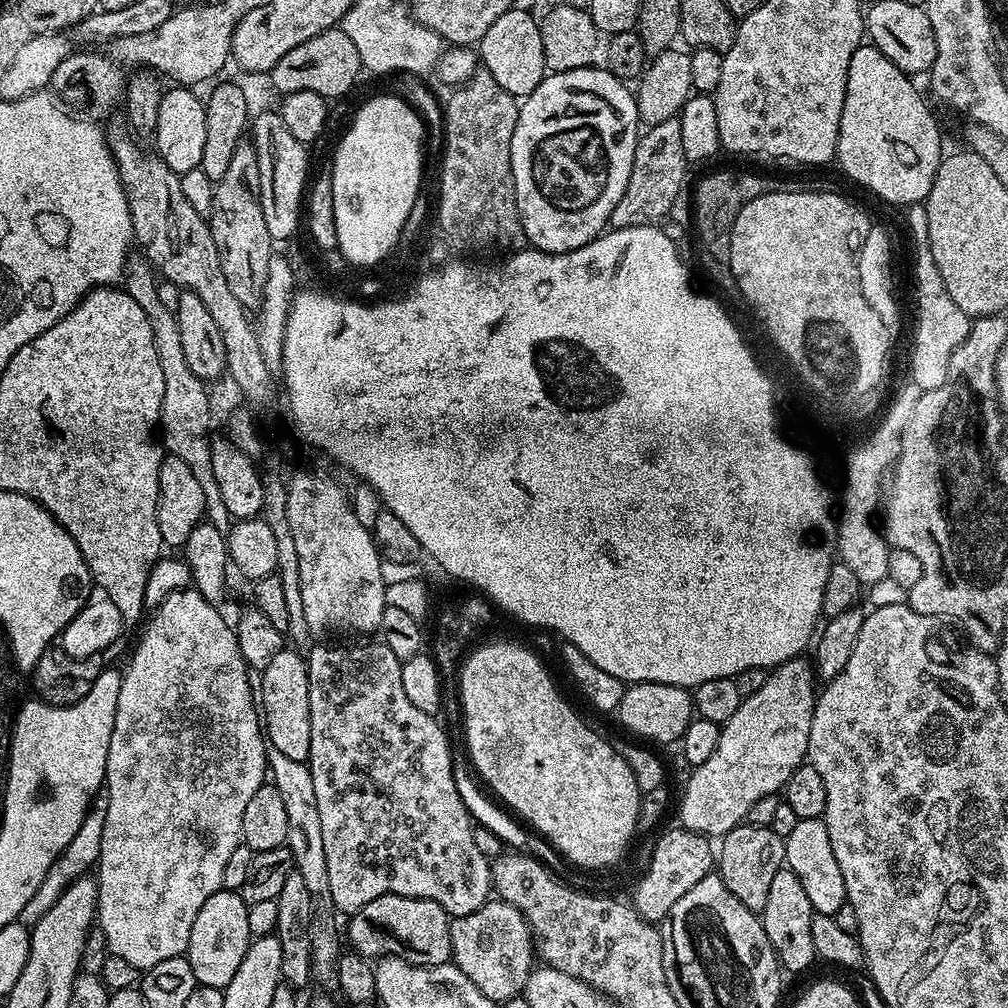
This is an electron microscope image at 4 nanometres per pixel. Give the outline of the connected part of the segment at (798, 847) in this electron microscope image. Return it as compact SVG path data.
M806 818L796 821L794 830L790 830L790 834L784 837L784 862L798 878L798 882L802 882L815 915L835 916L837 910L848 903L846 878L842 878L842 870L838 870L838 858L834 858L824 819Z

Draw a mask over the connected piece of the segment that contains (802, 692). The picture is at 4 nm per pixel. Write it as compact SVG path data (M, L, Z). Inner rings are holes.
M811 659L788 660L771 669L766 682L762 682L762 687L754 690L754 694L743 697L737 710L722 725L714 754L710 754L710 758L706 758L702 766L691 769L692 777L689 778L688 785L684 788L684 797L680 800L679 827L700 836L722 838L739 824L745 823L750 814L750 806L754 806L758 798L777 795L790 774L794 774L796 767L805 763L810 742L810 722L814 718L817 695L818 677Z

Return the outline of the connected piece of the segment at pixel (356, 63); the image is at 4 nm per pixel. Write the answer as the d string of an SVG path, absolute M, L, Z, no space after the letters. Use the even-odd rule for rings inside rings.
M338 26L322 30L322 34L314 34L314 38L306 38L294 50L282 54L273 66L270 79L280 94L289 96L298 90L310 90L314 94L335 102L339 96L344 96L356 84L356 79L362 73L362 65L358 58L358 49L354 42L346 38L346 34Z

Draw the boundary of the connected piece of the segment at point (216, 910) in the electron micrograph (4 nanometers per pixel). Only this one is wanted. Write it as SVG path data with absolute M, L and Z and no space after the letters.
M236 890L218 891L202 902L202 910L198 910L198 918L194 918L194 930L190 930L186 953L197 985L224 989L230 978L234 978L238 966L242 966L242 958L254 939L250 930L248 906Z

